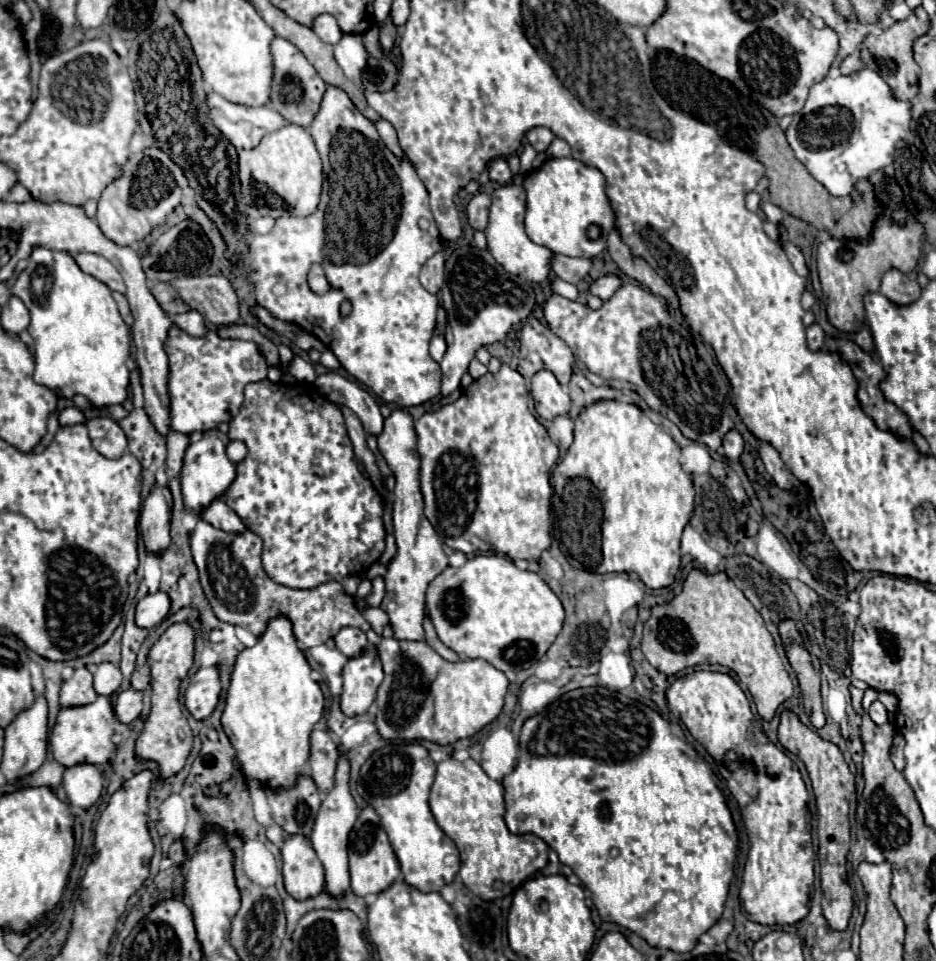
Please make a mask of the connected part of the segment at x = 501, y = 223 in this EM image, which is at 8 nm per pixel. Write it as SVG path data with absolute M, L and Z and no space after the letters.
M507 184L507 186L497 188L493 192L493 204L491 204L491 210L489 210L489 226L485 228L487 250L493 254L493 258L507 272L519 274L519 276L523 276L525 280L531 280L531 282L543 282L551 274L553 252L547 250L545 246L539 246L535 242L531 242L531 238L525 234L523 216L525 216L523 186Z

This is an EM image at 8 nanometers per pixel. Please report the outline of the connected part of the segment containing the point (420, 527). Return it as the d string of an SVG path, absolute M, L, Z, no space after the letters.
M395 410L385 420L385 428L379 434L379 450L397 478L393 500L393 528L397 540L397 554L387 566L385 574L385 598L381 608L389 614L389 628L395 640L425 640L425 590L429 582L447 568L447 556L433 530L431 522L423 514L423 498L419 492L419 454L415 450L413 418L405 410Z

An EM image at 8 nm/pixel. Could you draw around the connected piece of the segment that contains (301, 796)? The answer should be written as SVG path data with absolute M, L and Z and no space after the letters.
M299 774L297 782L289 790L277 790L265 784L265 794L271 806L273 820L289 834L309 836L317 810L321 806L321 792L313 778Z

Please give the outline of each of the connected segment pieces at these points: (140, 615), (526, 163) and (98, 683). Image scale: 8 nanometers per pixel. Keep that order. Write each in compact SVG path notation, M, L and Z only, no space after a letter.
M165 592L157 594L147 594L137 602L137 612L135 612L135 622L141 628L153 628L165 620L171 608L171 598Z
M527 144L525 148L523 148L523 152L521 152L521 170L519 170L519 174L527 174L529 170L531 170L531 162L533 162L533 158L537 156L537 152Z
M101 662L93 674L93 686L97 694L111 696L121 686L121 670L111 662Z

